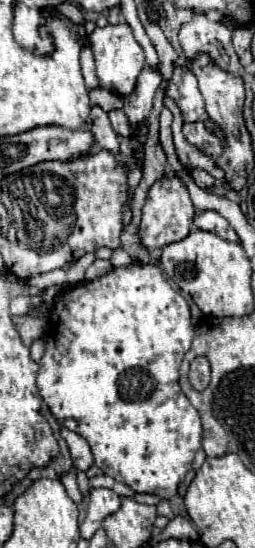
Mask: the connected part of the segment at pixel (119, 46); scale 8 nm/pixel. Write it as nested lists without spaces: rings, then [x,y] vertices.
[[[119,23],[119,25],[107,25],[103,29],[95,29],[89,35],[89,43],[95,55],[95,65],[97,65],[97,79],[99,79],[99,87],[107,87],[109,91],[127,97],[133,93],[135,89],[135,79],[141,73],[141,67],[145,63],[145,53],[143,47],[135,41],[133,31],[127,23]]]

